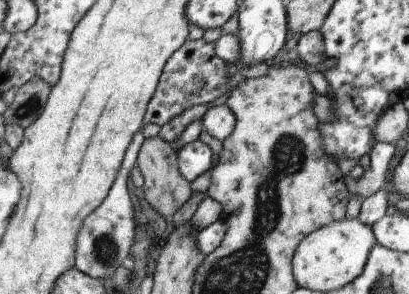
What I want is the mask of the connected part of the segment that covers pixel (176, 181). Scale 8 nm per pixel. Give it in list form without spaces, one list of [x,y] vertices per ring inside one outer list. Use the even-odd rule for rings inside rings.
[[[158,136],[143,140],[135,164],[142,173],[144,198],[160,216],[172,216],[188,200],[192,191],[189,182],[179,173],[177,154],[170,144]]]

